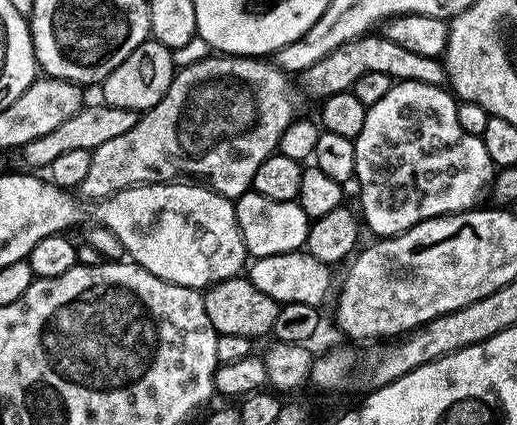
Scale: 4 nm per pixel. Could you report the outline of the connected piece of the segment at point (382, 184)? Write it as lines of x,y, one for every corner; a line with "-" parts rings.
395,81
388,96
368,107
364,128
360,128
360,136
354,139
354,151
356,183
362,189
360,214
365,229
367,226
379,239
394,238
429,218
475,209
477,202
474,201
496,177
494,161
488,156
481,137
460,128
458,102
455,95
442,86

